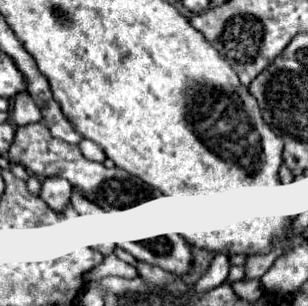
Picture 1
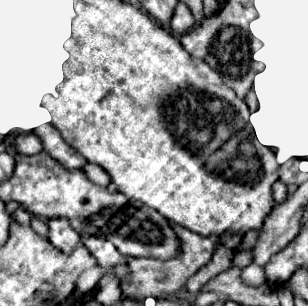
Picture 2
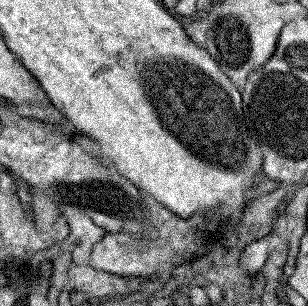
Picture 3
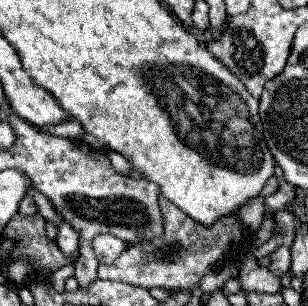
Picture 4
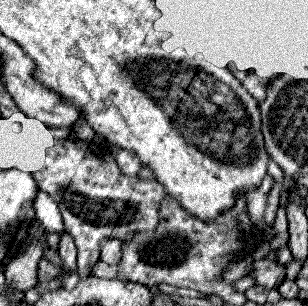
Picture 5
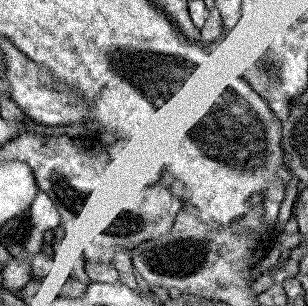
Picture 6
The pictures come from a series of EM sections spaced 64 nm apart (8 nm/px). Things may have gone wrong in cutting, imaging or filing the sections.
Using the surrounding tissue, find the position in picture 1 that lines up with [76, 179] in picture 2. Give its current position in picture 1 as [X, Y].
[77, 151]

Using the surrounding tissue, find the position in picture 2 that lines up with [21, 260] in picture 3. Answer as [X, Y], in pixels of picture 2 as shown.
[49, 296]

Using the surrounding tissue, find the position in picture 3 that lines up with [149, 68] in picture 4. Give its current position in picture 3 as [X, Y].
[134, 55]

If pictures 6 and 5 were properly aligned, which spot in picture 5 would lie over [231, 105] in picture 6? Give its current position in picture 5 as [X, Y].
[214, 93]

